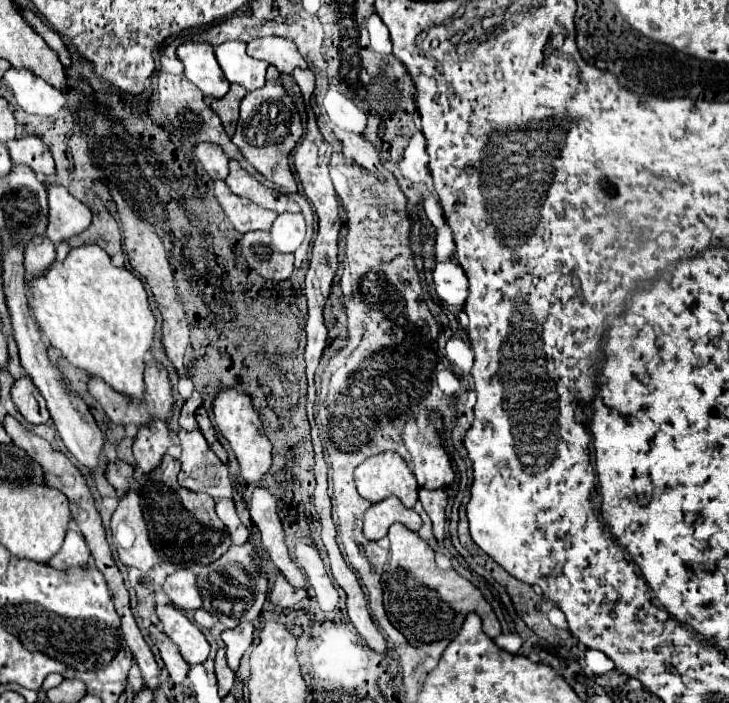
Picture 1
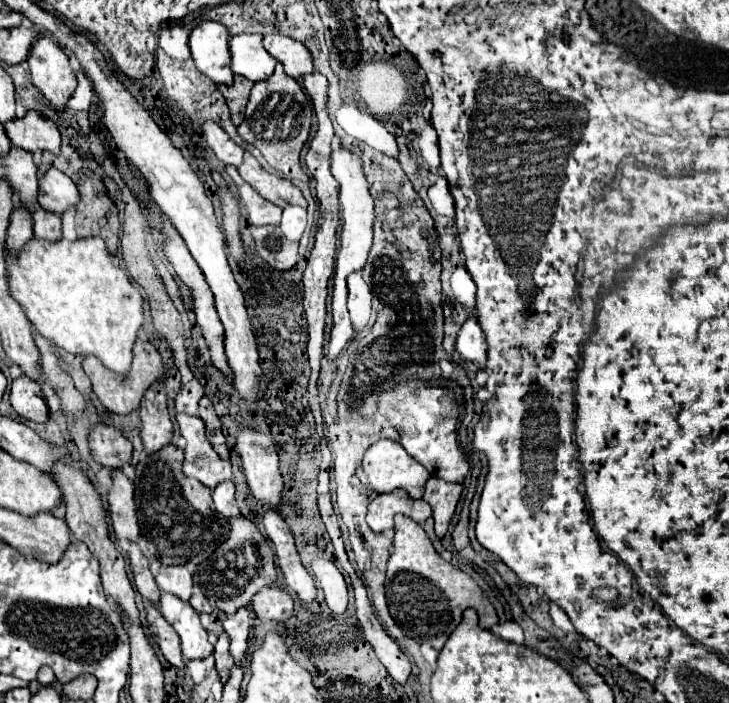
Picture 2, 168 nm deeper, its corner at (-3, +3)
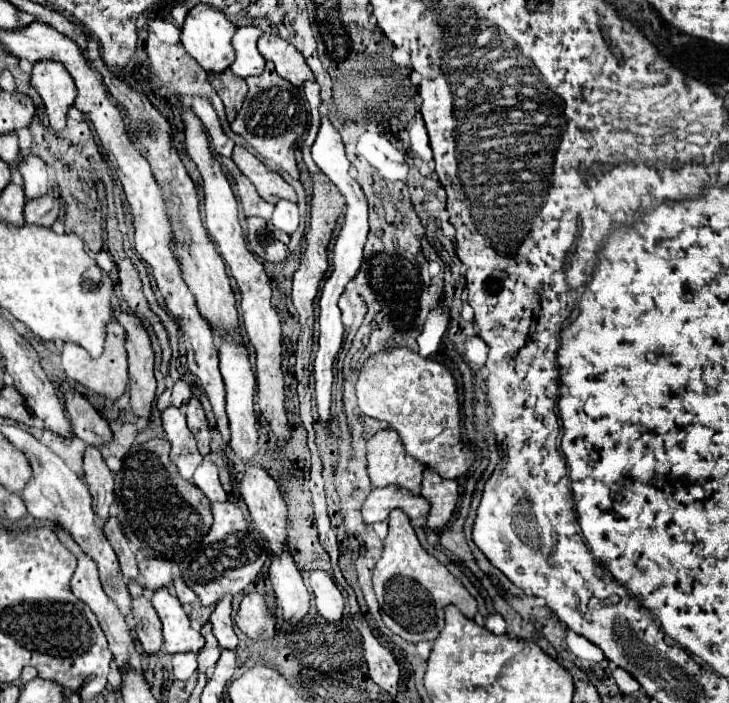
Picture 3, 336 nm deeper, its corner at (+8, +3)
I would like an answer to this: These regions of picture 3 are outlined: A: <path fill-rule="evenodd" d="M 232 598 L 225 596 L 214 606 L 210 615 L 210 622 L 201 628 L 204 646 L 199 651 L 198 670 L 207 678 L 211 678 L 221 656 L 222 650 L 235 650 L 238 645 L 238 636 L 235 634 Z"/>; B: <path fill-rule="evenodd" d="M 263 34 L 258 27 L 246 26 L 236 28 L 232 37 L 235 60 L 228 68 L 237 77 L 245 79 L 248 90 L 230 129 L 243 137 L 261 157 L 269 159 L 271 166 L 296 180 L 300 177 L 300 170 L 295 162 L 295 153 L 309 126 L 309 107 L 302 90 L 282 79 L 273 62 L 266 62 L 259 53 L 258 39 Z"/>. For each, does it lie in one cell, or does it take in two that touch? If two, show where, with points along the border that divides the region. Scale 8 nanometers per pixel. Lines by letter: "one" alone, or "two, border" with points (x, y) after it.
A: two, border (210, 622), (212, 634), (216, 638), (220, 651)
B: two, border (266, 62), (258, 75), (244, 78)

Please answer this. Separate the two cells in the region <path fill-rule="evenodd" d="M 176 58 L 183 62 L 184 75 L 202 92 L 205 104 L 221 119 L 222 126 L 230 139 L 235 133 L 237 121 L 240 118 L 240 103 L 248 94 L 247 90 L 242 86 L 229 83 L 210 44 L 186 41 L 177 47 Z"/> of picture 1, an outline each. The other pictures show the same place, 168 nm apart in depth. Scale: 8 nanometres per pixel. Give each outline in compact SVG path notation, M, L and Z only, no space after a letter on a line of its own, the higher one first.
M186 41L177 47L176 58L183 62L185 68L184 75L189 81L193 82L194 86L197 86L197 89L202 92L203 97L219 99L227 94L230 89L230 83L225 78L225 74L215 57L214 48L210 44Z
M230 84L230 89L222 98L204 97L204 102L217 114L229 139L235 133L237 121L240 118L240 103L247 95L247 90L236 84Z

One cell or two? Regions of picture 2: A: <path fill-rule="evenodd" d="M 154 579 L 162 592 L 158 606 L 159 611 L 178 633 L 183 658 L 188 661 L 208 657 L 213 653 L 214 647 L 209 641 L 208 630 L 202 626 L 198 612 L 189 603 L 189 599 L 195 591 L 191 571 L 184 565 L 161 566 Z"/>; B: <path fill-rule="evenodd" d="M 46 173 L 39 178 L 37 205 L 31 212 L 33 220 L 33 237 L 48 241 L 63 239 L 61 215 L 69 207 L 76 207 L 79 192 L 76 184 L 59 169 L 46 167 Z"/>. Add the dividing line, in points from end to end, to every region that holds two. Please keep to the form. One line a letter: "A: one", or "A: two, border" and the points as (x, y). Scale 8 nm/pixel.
A: two, border (162, 593), (170, 592), (188, 602)
B: two, border (37, 205), (49, 210), (60, 216)

